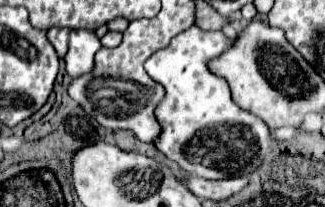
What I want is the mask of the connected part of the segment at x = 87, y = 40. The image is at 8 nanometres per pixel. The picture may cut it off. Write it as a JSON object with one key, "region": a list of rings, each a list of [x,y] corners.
{"region":[[[72,31],[70,33],[70,49],[64,57],[66,73],[70,77],[80,77],[94,69],[94,53],[102,49],[102,43],[94,31]]]}

